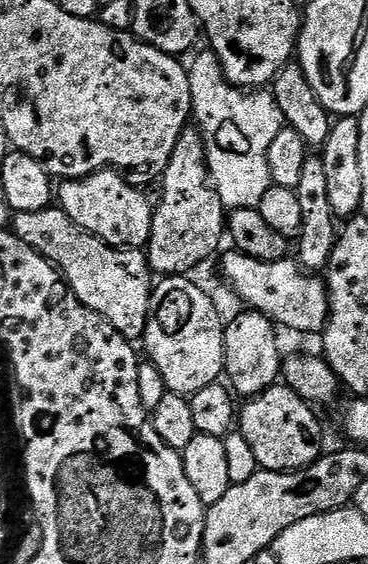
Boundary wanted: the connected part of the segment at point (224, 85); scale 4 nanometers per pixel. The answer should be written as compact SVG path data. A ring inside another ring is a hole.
M199 52L191 57L193 60L188 68L188 77L192 114L204 135L212 185L216 187L218 198L225 209L259 208L262 194L266 194L266 190L273 187L266 154L278 130L286 127L284 115L271 91L237 88L224 77L215 52Z

